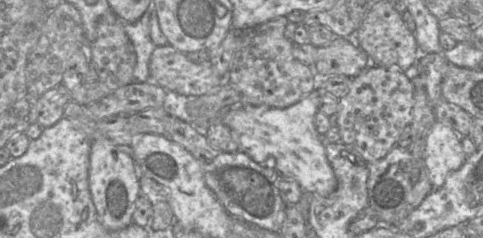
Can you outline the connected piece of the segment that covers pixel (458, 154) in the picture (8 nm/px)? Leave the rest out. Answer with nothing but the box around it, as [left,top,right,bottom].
[424,122,466,189]

